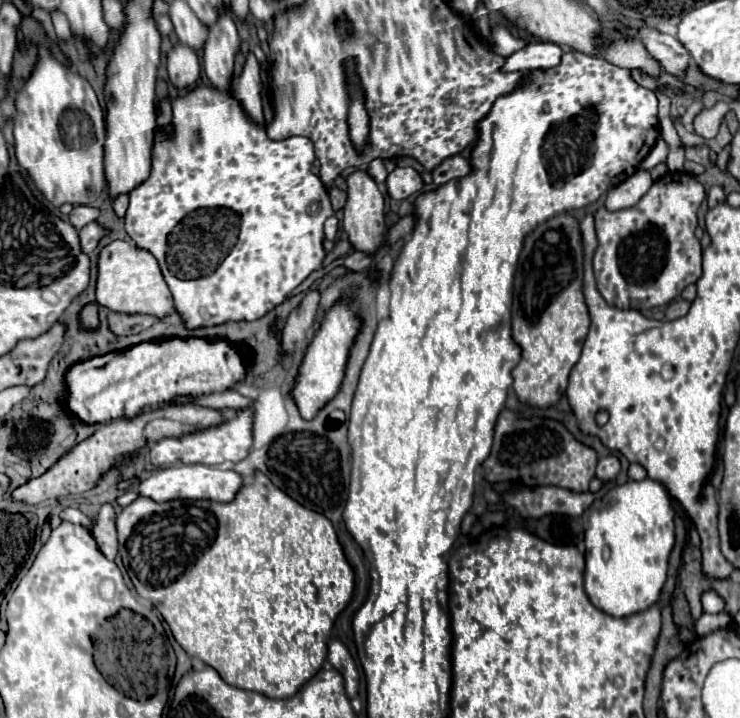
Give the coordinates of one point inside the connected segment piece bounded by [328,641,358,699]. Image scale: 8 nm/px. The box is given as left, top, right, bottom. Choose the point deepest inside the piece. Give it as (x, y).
(338, 655)

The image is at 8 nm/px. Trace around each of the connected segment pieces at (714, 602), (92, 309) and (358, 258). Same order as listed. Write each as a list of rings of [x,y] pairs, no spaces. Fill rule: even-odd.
[[[704,591],[702,593],[702,609],[704,613],[720,613],[722,611],[722,597],[716,591]]]
[[[86,305],[82,309],[82,327],[92,329],[96,325],[98,325],[98,309],[96,309],[96,305]]]
[[[352,253],[344,259],[342,267],[348,269],[348,271],[362,271],[362,269],[368,269],[370,263],[374,261],[374,255],[366,255],[366,253]]]

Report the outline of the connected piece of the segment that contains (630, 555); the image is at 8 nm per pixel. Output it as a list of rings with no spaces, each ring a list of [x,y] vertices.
[[[642,479],[610,489],[584,511],[588,599],[608,615],[626,617],[658,601],[674,545],[674,511],[664,485]]]

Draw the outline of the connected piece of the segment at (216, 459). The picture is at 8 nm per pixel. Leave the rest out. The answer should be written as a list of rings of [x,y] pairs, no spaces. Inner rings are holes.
[[[246,407],[238,411],[238,415],[232,421],[224,421],[218,427],[210,427],[198,433],[170,437],[154,443],[150,449],[150,461],[156,467],[178,465],[178,463],[202,463],[202,465],[220,465],[224,461],[238,463],[248,455],[250,447],[252,447],[252,407]]]

